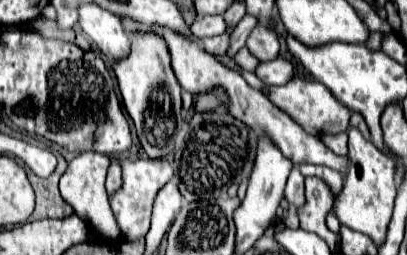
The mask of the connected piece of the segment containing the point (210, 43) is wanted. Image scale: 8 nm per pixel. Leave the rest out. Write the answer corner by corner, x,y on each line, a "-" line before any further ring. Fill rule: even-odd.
220,34
220,36
212,36
212,38
204,38
200,40
204,50
208,50
210,54
216,54
216,56
224,56
226,50
228,50
228,40
230,40
230,34

